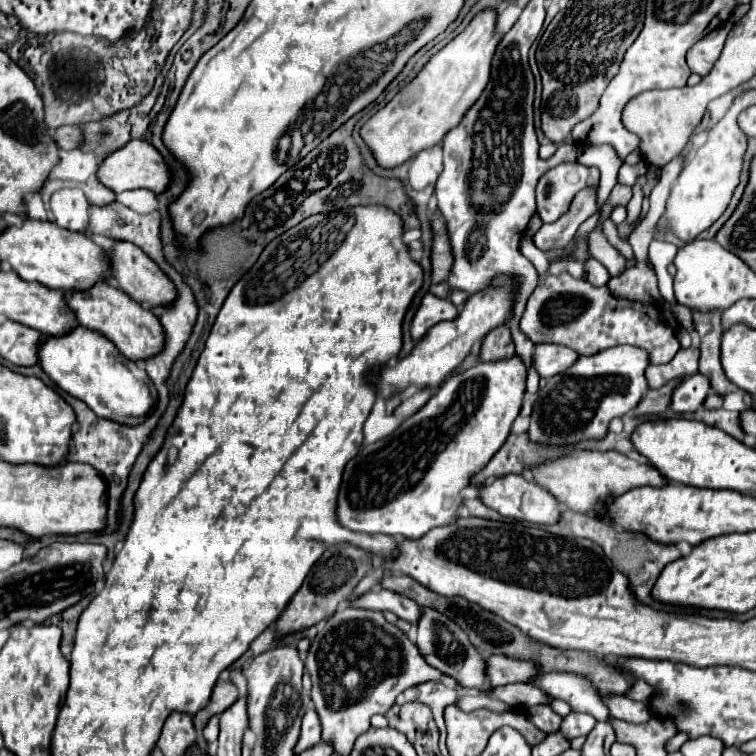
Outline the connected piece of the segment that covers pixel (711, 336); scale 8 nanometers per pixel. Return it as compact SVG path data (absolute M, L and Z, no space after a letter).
M692 310L692 326L700 340L700 368L698 372L710 378L712 390L720 396L726 396L730 392L736 392L736 386L728 382L722 364L720 364L720 336L722 336L722 324L720 324L720 310L712 310L712 314L700 314L698 310Z

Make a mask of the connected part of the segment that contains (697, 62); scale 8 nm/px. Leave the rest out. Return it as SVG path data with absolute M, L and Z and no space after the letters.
M722 26L722 28L716 28L712 30L708 36L704 36L702 40L698 40L686 54L686 62L690 66L692 72L700 74L700 76L706 76L714 62L718 60L722 48L724 48L724 40L730 32L730 26Z

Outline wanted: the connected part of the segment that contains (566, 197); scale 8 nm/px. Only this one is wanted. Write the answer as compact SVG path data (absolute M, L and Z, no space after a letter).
M564 162L560 166L554 166L552 170L548 170L538 186L536 186L536 204L538 204L538 216L542 218L542 222L556 222L570 206L572 198L586 186L596 186L600 182L600 172L598 168L592 166L582 166L580 162Z

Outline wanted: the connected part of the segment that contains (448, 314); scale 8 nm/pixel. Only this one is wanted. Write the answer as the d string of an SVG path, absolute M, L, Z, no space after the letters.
M426 294L414 320L412 320L412 338L414 342L418 342L420 338L424 338L424 334L438 322L442 320L452 320L456 318L458 310L456 306L450 302L450 300L442 300L442 298L436 298L434 294Z

